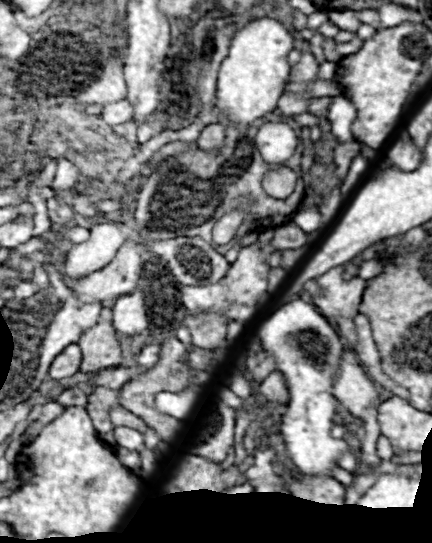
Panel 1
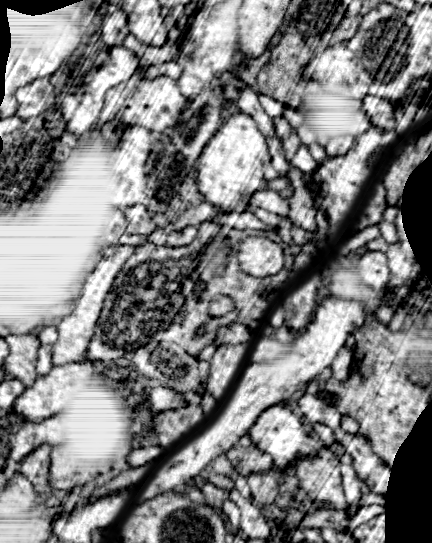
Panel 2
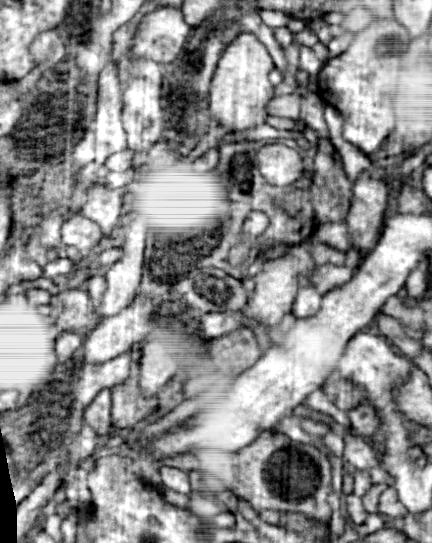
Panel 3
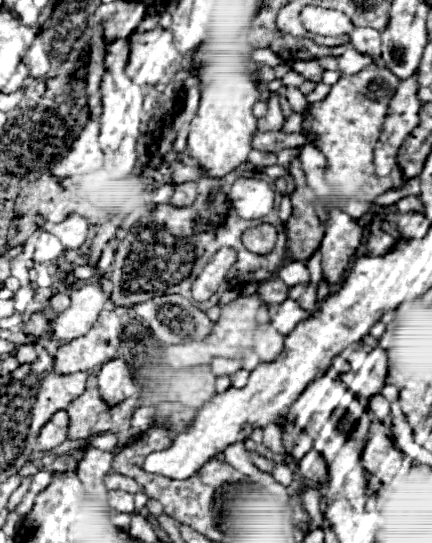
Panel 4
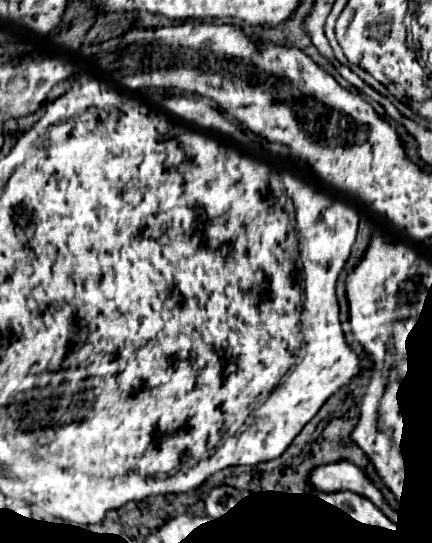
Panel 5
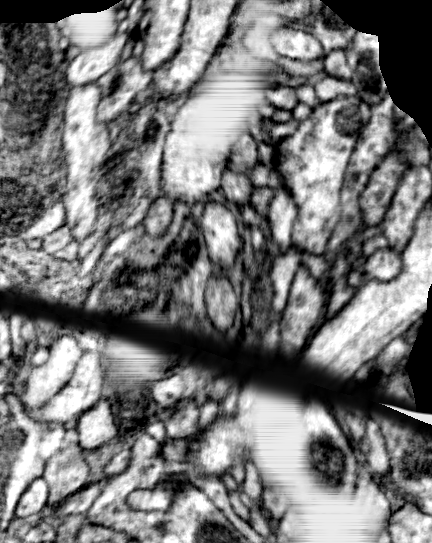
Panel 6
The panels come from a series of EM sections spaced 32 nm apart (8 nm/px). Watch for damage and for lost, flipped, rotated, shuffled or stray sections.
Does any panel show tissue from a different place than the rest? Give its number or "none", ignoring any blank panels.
5

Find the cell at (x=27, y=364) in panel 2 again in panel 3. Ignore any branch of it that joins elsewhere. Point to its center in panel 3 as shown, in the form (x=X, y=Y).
(x=78, y=313)

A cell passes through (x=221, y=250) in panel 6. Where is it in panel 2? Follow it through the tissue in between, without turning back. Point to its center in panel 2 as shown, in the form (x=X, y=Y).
(x=260, y=259)

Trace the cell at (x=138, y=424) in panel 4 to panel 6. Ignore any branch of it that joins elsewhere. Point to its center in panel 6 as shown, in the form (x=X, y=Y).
(x=118, y=465)

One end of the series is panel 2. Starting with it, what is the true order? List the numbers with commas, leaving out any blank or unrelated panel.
2, 3, 4, 1, 6

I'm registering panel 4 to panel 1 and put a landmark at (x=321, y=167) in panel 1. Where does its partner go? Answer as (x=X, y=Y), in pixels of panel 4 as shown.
(x=300, y=220)

